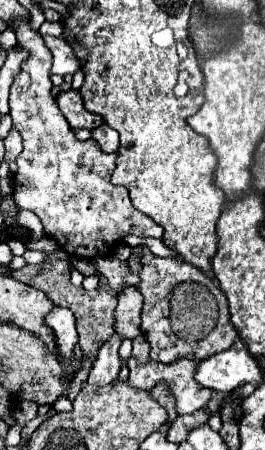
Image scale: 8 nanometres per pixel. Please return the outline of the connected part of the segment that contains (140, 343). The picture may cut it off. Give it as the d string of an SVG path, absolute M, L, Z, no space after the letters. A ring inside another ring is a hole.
M141 334L137 338L133 338L133 356L139 360L149 358L149 342Z

